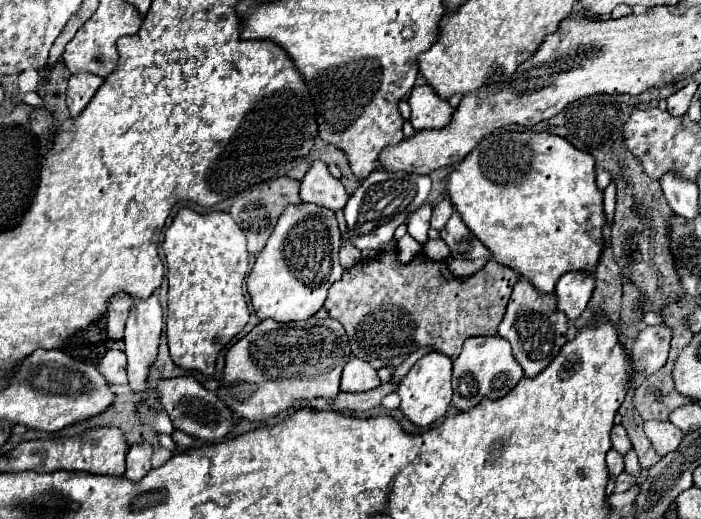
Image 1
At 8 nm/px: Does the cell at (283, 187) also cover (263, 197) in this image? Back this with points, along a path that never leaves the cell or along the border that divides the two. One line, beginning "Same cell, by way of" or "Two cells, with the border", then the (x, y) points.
Same cell, by way of (273, 192)

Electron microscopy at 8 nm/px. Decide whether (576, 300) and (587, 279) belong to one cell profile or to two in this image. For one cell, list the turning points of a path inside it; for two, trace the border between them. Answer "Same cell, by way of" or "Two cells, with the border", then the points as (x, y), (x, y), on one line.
Same cell, by way of (582, 291)

